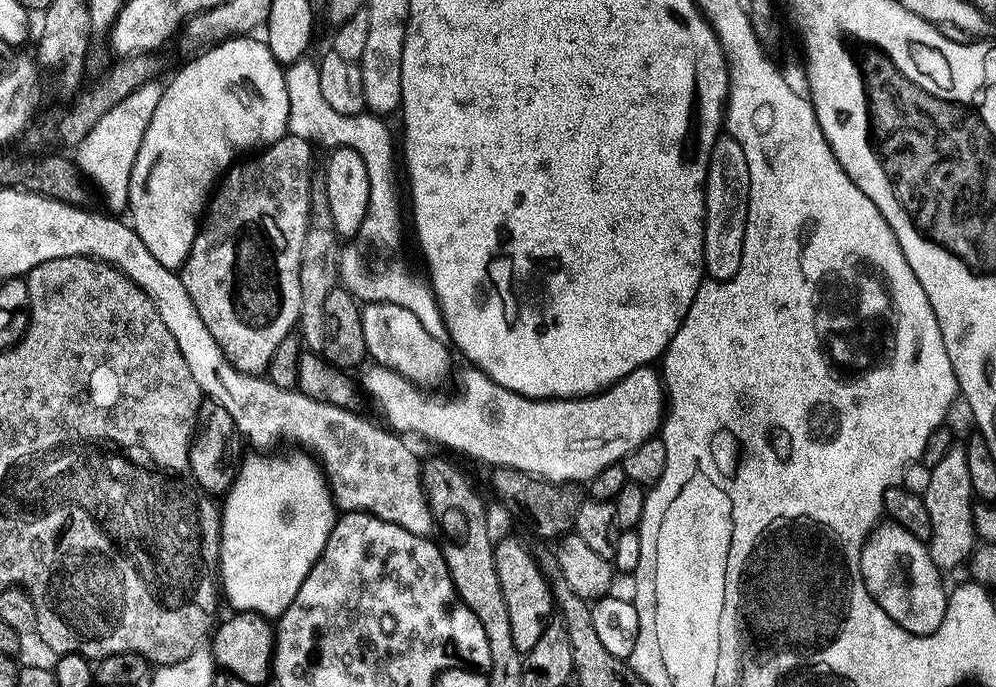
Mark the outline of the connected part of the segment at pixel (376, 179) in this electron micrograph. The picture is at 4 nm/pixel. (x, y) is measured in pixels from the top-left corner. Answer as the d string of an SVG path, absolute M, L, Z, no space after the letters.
M305 58L303 60L298 61L296 64L287 65L286 75L288 78L288 89L290 90L290 122L288 123L288 130L291 135L297 136L298 138L302 138L303 140L307 140L309 142L317 142L316 140L321 140L322 143L328 147L328 150L335 150L338 148L349 148L350 150L354 150L358 154L362 154L362 162L366 162L366 166L370 170L370 206L368 207L368 213L366 214L366 218L362 222L362 226L358 230L358 234L354 237L351 237L350 243L352 244L343 249L343 256L341 258L341 266L340 266L340 279L342 281L343 287L348 289L348 292L355 296L357 300L360 301L361 305L367 306L370 304L393 304L394 306L402 306L402 310L410 310L410 314L414 314L414 318L418 318L418 322L422 322L422 330L426 330L429 332L431 336L434 338L438 338L438 342L442 342L446 345L452 344L452 335L448 332L448 327L444 322L444 316L441 315L439 307L436 303L435 293L430 291L429 285L427 283L419 284L418 281L415 280L414 277L408 273L408 268L406 265L400 261L400 255L404 252L404 236L400 233L400 216L398 214L398 208L396 206L396 202L394 200L394 168L392 166L392 134L388 130L387 126L384 124L385 121L381 119L379 116L373 116L371 114L362 115L362 116L343 116L342 114L338 114L337 112L332 112L330 110L330 106L326 102L326 98L322 98L322 82L320 81L320 65L312 58Z

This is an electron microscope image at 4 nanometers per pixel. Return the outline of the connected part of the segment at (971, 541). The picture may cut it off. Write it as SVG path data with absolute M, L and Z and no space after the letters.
M955 446L943 458L938 466L932 469L930 490L924 495L924 505L930 514L932 539L930 551L932 561L939 566L941 573L948 574L959 564L967 565L970 557L978 548L978 533L974 521L974 493L970 482L968 454L963 447Z

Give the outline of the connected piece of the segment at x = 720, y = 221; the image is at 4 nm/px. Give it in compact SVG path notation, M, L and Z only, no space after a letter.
M708 180L706 195L708 215L704 217L704 270L708 280L727 282L735 278L738 270L742 270L742 254L748 225L750 180Z

